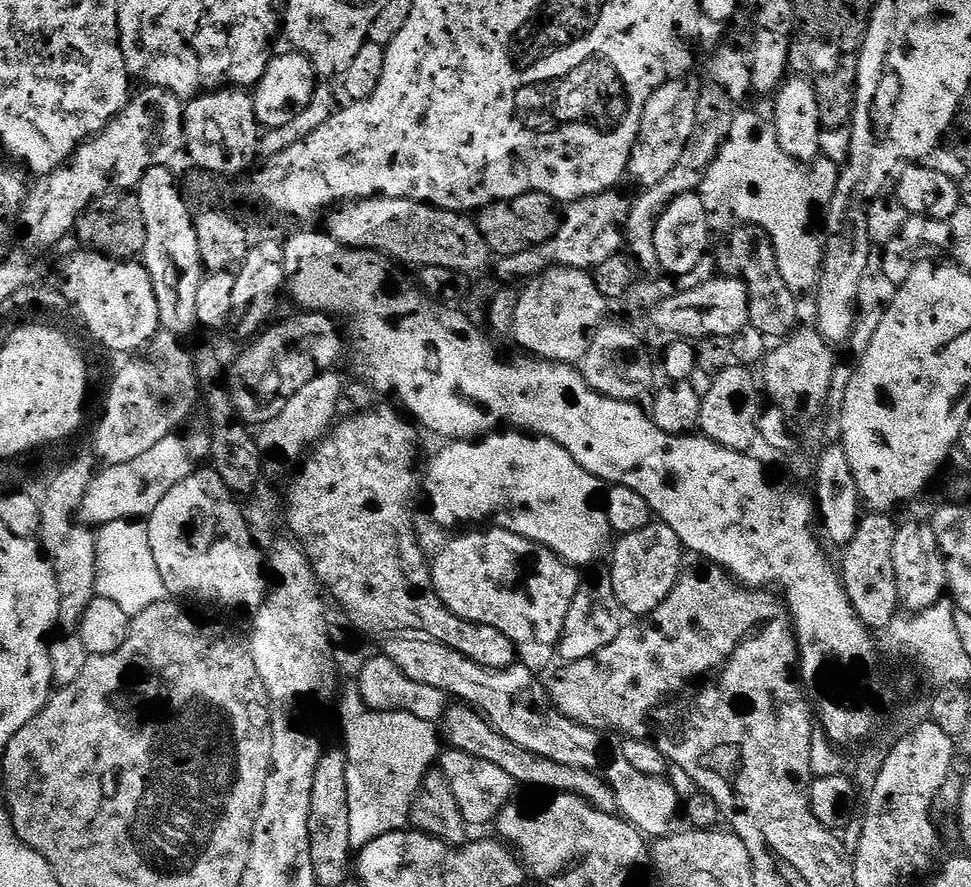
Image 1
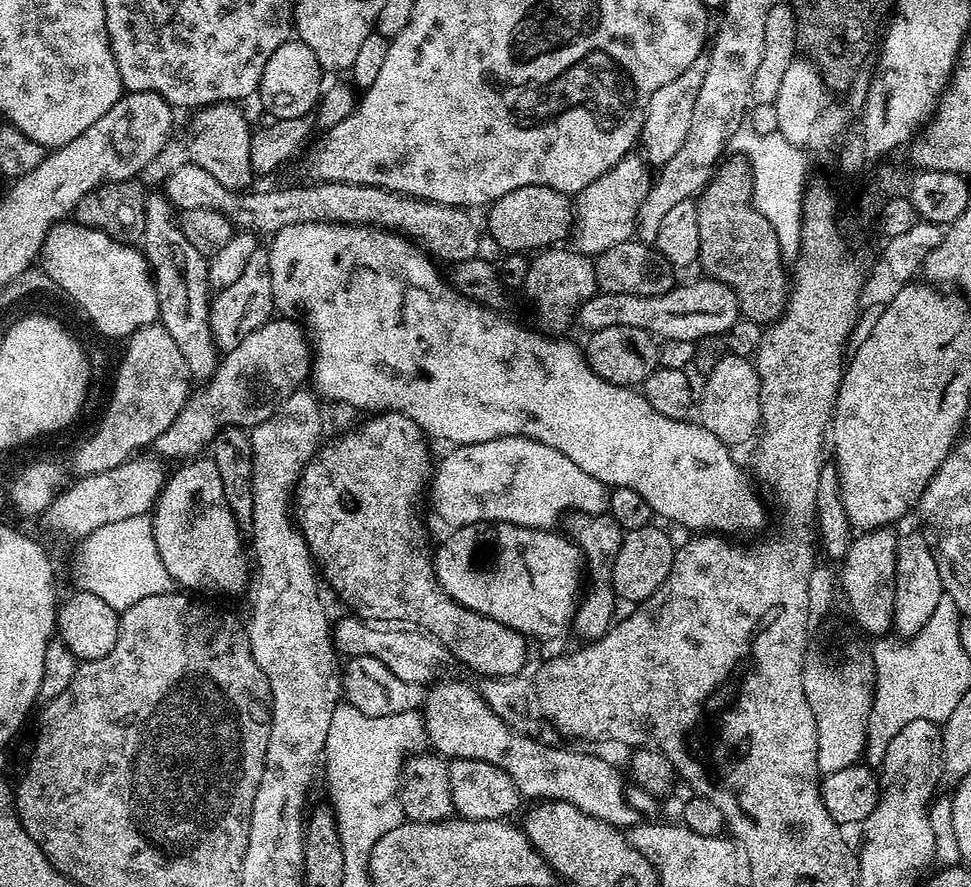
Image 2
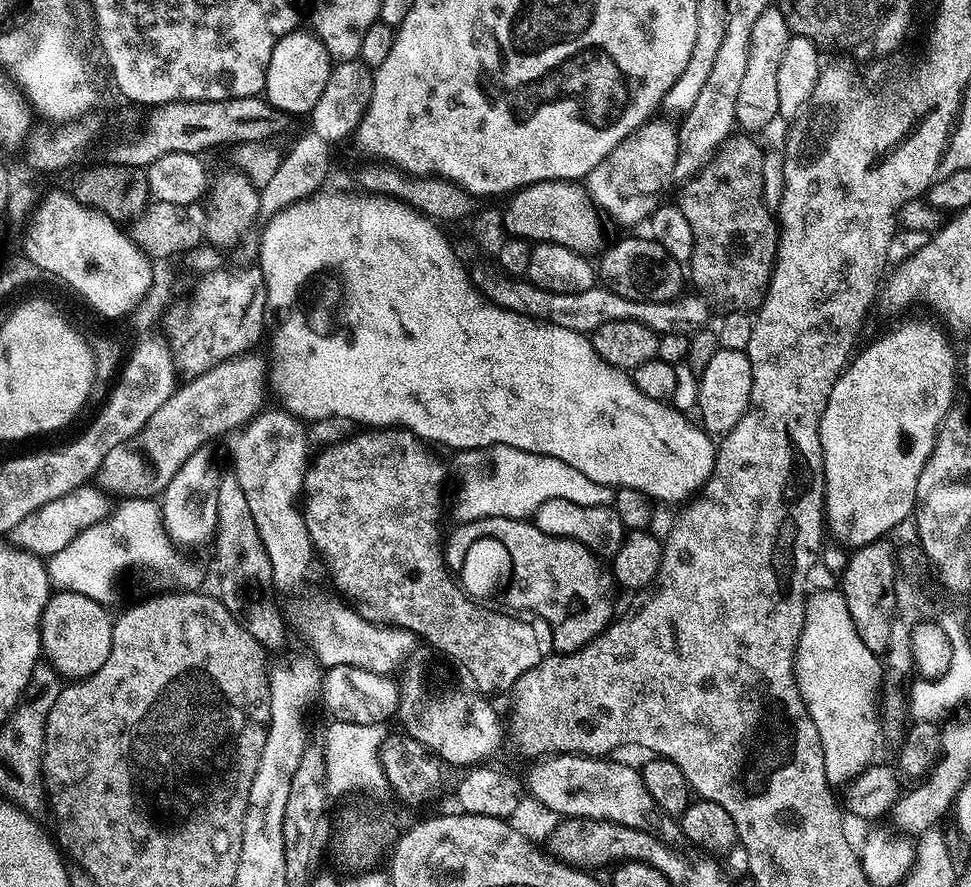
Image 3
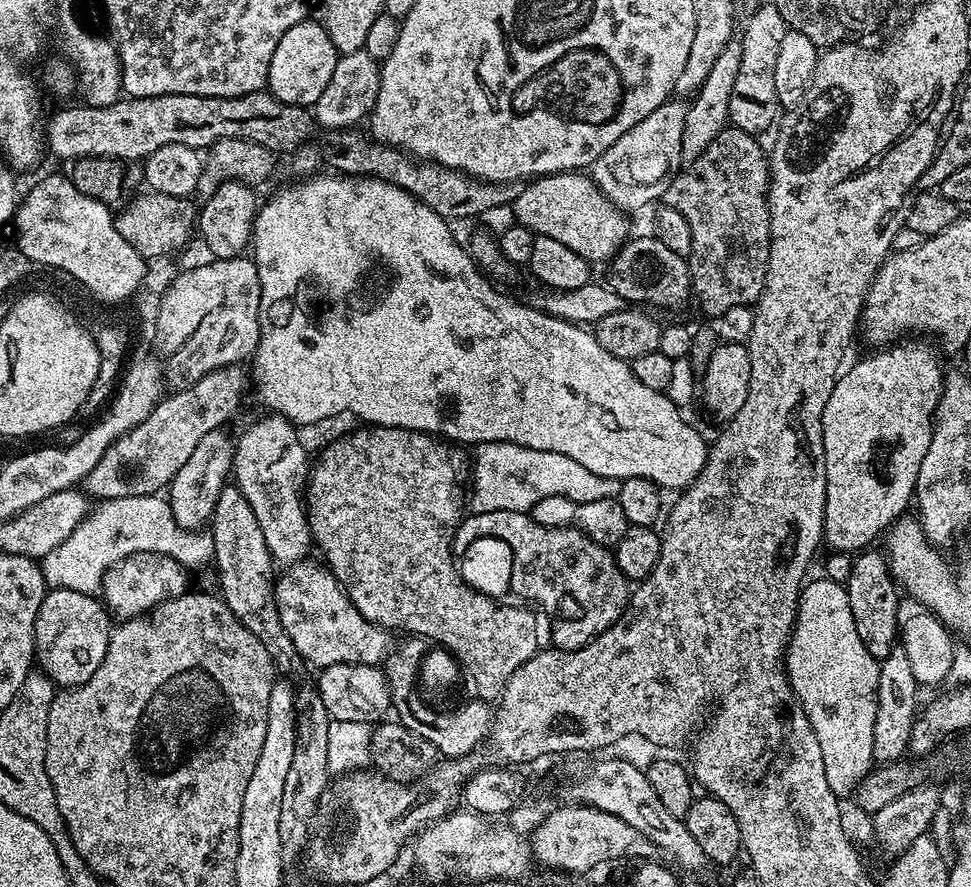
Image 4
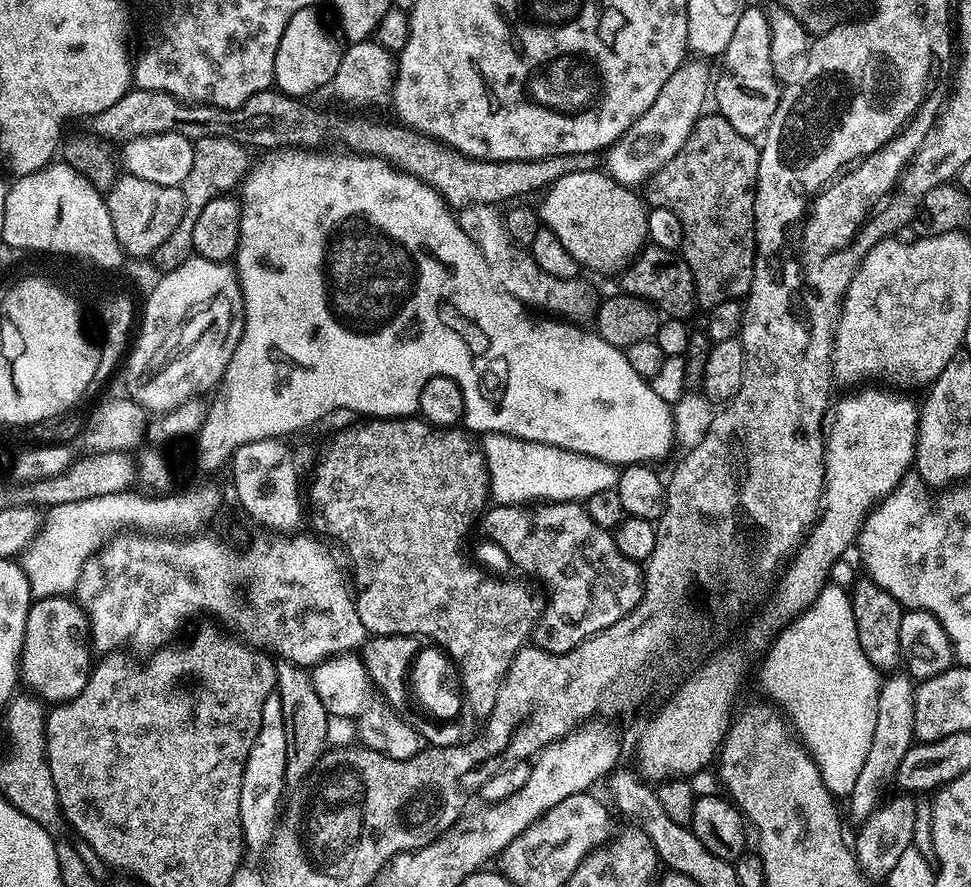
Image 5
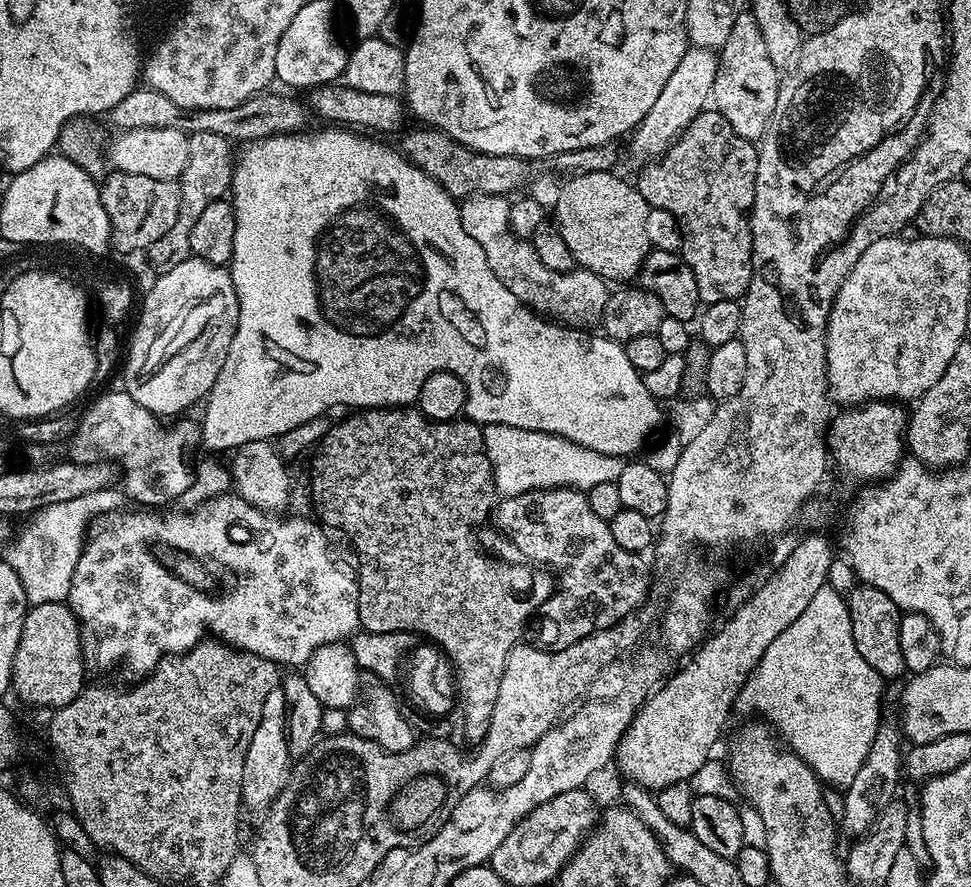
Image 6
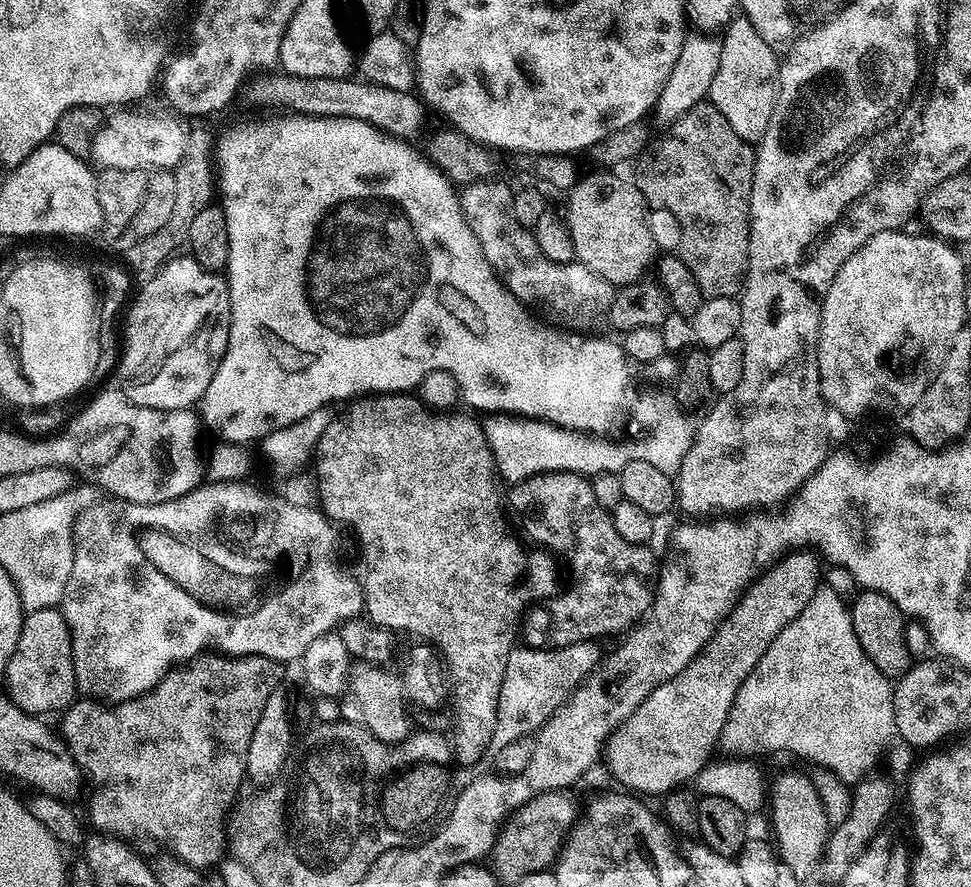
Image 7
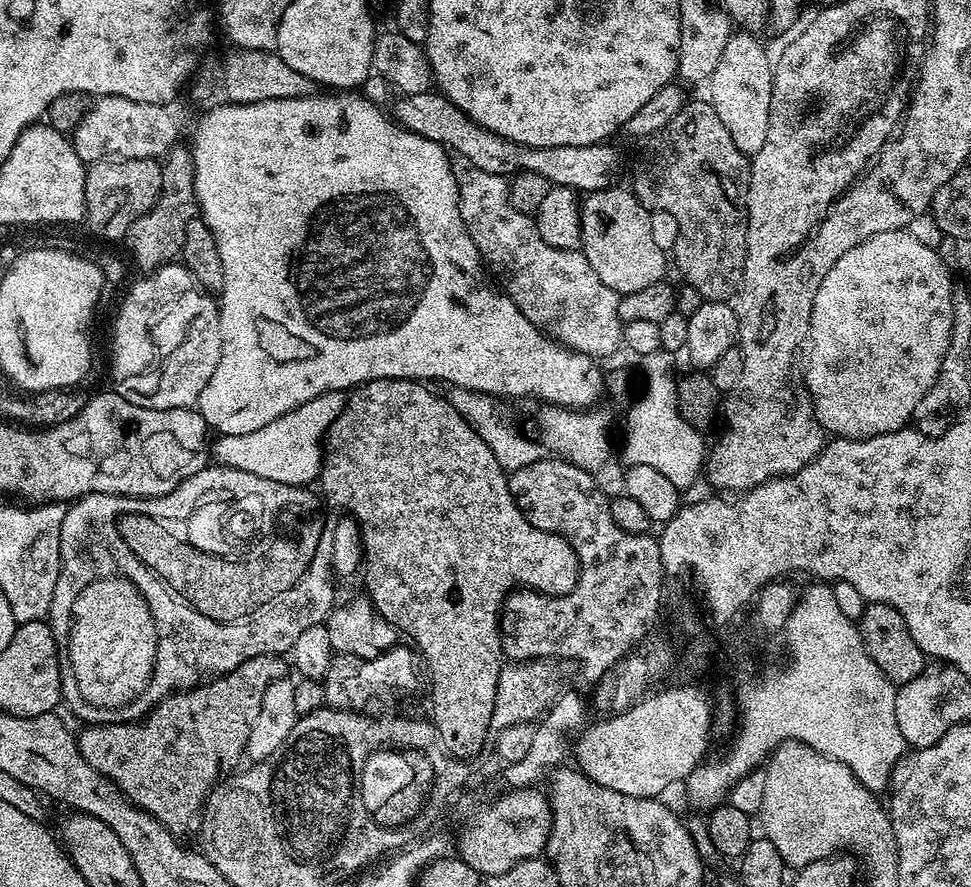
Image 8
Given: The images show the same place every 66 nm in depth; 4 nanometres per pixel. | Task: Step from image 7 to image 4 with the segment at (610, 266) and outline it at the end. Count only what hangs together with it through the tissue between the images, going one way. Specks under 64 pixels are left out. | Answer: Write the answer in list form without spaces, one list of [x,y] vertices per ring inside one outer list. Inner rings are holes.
[[[583,171],[556,172],[552,176],[537,176],[524,184],[522,194],[510,205],[515,223],[531,228],[537,236],[555,238],[570,246],[574,254],[582,254],[590,262],[611,261],[616,251],[630,239],[628,220],[624,209],[618,207],[599,186],[591,175]]]

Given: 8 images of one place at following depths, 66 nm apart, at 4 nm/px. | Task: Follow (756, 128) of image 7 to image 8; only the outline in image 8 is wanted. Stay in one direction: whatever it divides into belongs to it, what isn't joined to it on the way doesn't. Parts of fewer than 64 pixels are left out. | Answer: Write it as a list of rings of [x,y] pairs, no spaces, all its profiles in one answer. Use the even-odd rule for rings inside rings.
[[[747,30],[733,31],[726,42],[726,50],[722,50],[722,58],[718,58],[718,66],[714,66],[714,74],[706,81],[707,99],[716,107],[718,118],[730,130],[730,138],[734,138],[734,146],[738,146],[741,157],[753,158],[765,145],[766,130],[770,126],[770,98],[772,97],[773,61],[768,61],[768,52],[756,41],[757,37]]]

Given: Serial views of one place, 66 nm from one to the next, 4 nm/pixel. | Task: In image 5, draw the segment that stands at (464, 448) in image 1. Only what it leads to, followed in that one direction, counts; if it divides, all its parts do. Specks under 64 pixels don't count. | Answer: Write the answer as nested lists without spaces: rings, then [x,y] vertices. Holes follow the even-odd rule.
[[[493,432],[487,433],[483,437],[482,447],[484,450],[484,463],[488,466],[488,490],[491,499],[500,506],[528,506],[531,500],[535,502],[586,502],[594,494],[602,494],[602,490],[610,490],[615,488],[618,478],[620,477],[620,468],[615,464],[606,464],[596,458],[590,458],[589,456],[583,456],[577,452],[571,452],[570,450],[562,450],[558,446],[546,446],[545,444],[539,444],[538,442],[530,442],[529,440],[519,440],[513,436],[507,436],[506,434],[494,434]]]

